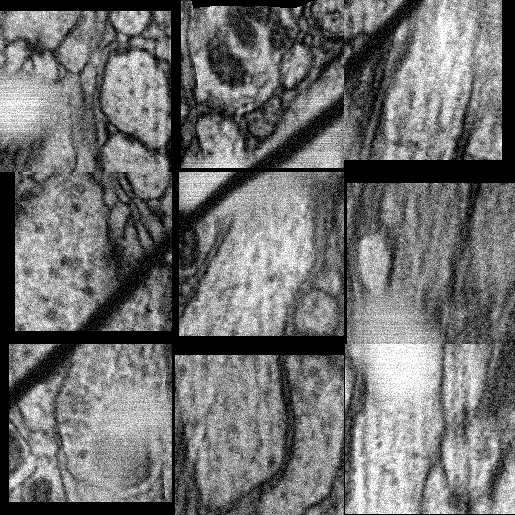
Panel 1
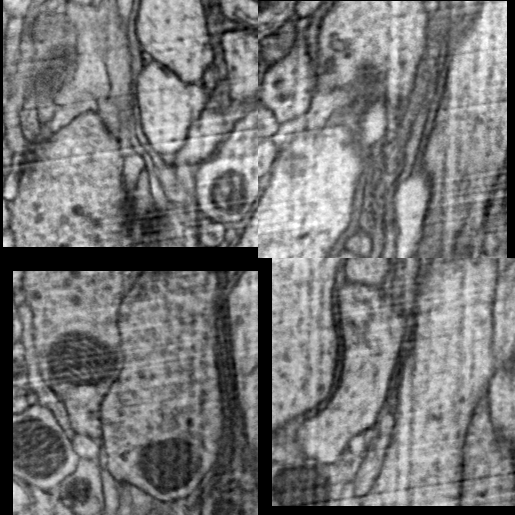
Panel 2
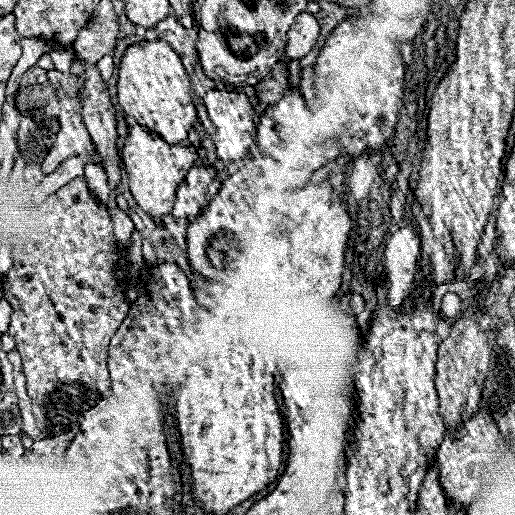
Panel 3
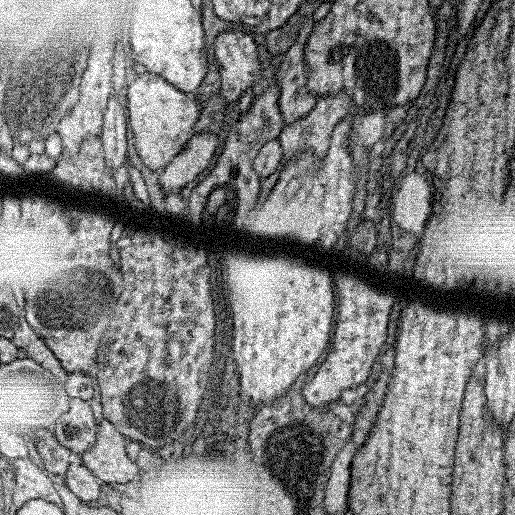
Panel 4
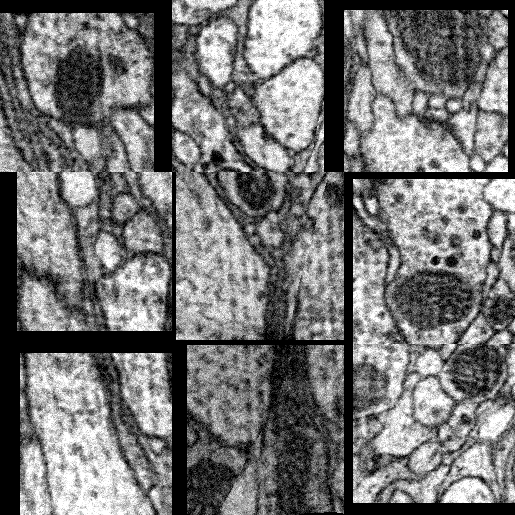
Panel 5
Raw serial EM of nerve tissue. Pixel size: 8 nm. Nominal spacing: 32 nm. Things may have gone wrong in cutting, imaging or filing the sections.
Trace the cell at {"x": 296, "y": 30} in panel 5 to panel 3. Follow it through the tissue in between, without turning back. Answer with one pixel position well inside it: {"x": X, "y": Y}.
{"x": 152, "y": 85}

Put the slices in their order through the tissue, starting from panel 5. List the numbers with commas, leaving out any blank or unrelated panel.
5, 4, 1, 2, 3

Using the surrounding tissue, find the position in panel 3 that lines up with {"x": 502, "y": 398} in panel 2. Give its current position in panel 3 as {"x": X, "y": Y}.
{"x": 450, "y": 470}

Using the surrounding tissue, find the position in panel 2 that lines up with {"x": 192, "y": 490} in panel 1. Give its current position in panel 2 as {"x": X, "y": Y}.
{"x": 240, "y": 439}

